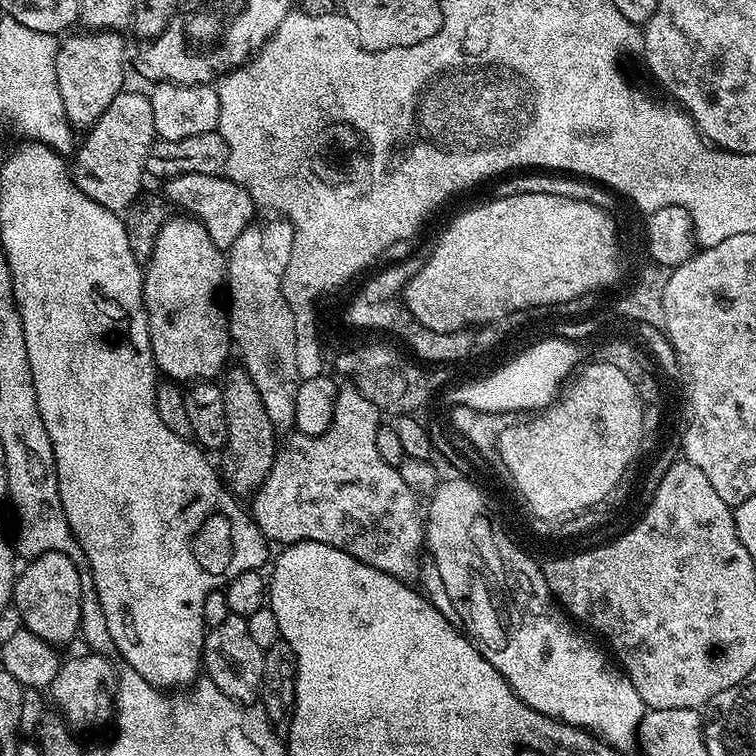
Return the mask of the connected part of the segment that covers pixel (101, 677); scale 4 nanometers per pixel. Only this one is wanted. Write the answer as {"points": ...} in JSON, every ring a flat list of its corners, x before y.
{"points":[[87,654,72,656,61,663,58,674,50,689,50,700,56,703,55,711,64,717,64,723,73,733,88,732,99,724,104,724,114,716,114,693,118,679,117,669,112,669,108,656,104,654]]}

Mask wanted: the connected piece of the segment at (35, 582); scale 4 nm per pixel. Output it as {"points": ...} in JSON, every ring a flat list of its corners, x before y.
{"points":[[43,552,41,556,31,557,24,569,19,569,12,586,11,607,20,611,19,623,30,629,38,638,53,646,68,644,72,639,77,639,80,630,80,602,82,587,80,588,80,572,76,569,77,561,64,552]]}

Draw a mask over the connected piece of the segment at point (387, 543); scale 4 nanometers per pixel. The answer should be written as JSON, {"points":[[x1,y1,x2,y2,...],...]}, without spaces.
{"points":[[353,386,341,387,336,394,336,405,334,406,334,418,330,426,320,436,301,436,293,435,293,440,288,440,279,445,276,458,272,462,272,469,268,477,262,482,262,486,256,489,250,497,252,512,250,511,251,523,256,525,256,531,263,534,265,541,276,543,276,546,287,546,297,544,303,540,310,542,322,542,326,546,334,546,346,554,361,560,366,566,374,566,386,574,396,576,405,582,412,582,420,575,420,562,422,559,422,549,426,544,426,528,422,523,422,504,419,504,418,494,402,482,402,474,399,467,395,464,388,464,378,454,378,430,382,426,382,413,367,400,366,397]]}

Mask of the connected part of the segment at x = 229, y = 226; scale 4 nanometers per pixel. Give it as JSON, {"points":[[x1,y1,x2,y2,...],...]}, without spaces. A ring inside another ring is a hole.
{"points":[[182,174,170,176,163,181,162,195,169,205,177,204,181,213,187,214,193,220,206,226,206,234,210,234,210,242,221,250,234,246,238,234,253,223,258,205,252,201,252,196,243,184,236,184,227,175,211,176,210,174]]}

